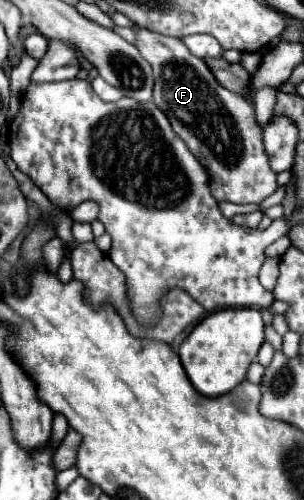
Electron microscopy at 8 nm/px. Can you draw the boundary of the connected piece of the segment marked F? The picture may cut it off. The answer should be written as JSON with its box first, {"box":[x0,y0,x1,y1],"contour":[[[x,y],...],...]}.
{"box":[133,25,277,205],"contour":[[[139,25],[133,29],[137,49],[153,67],[153,103],[167,113],[175,133],[179,133],[191,153],[203,161],[203,167],[211,177],[213,197],[217,201],[259,205],[265,197],[275,193],[277,175],[271,173],[271,167],[267,165],[267,153],[263,153],[263,131],[255,121],[253,103],[247,97],[235,95],[217,85],[203,59],[191,55],[183,41],[163,37]]]}

